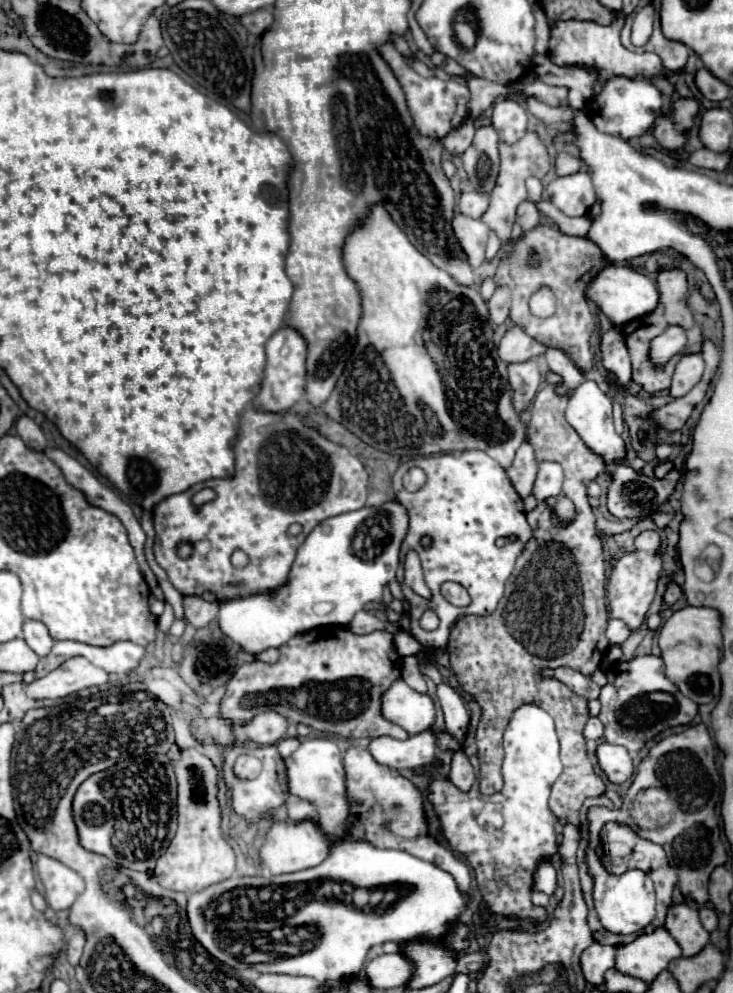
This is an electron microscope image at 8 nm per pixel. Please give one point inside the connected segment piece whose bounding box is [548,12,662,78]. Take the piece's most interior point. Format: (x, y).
(572, 41)

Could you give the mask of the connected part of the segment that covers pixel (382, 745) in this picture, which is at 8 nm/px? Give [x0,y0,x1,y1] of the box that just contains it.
[370,730,442,770]

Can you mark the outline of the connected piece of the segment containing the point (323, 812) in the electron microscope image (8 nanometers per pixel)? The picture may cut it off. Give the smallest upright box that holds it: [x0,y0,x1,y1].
[284,738,348,836]

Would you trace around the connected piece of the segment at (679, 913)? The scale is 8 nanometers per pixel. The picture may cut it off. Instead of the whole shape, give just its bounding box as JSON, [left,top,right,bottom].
[664,904,710,956]

